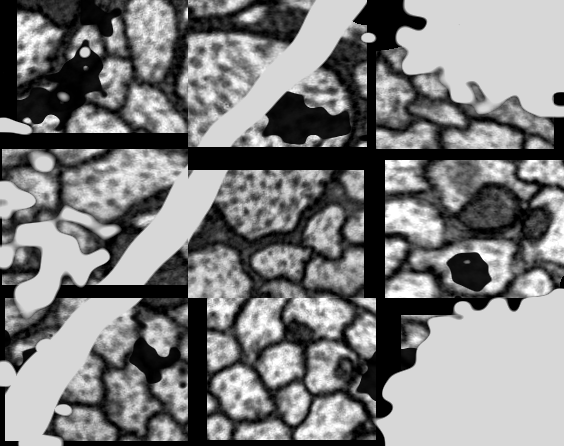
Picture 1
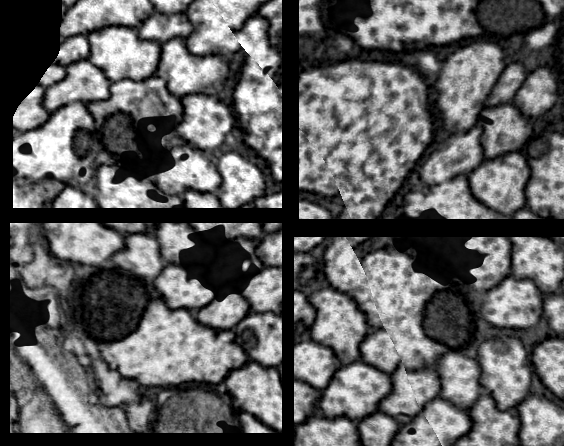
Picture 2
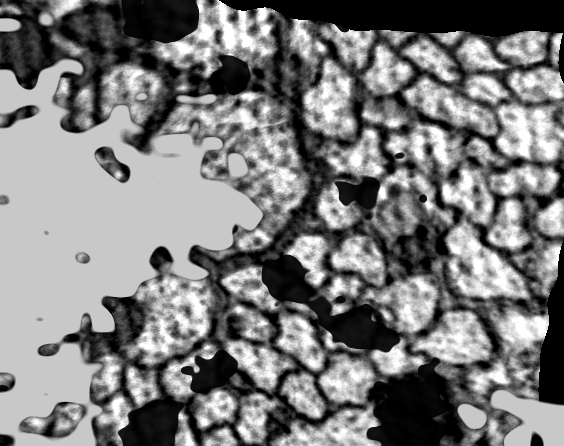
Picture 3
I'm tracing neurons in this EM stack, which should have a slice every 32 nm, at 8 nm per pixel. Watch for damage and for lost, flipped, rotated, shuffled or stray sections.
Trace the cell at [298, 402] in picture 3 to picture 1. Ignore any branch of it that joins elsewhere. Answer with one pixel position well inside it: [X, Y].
[369, 339]

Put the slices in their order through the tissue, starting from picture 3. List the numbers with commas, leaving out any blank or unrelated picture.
3, 2, 1

